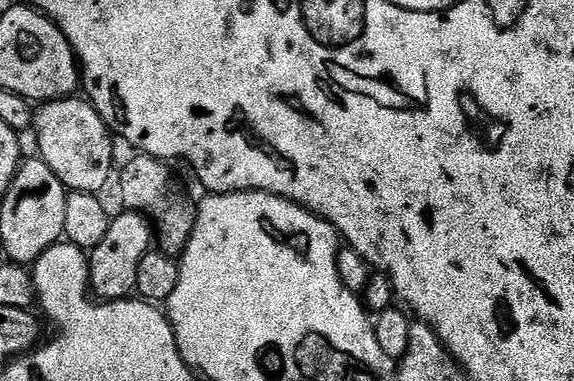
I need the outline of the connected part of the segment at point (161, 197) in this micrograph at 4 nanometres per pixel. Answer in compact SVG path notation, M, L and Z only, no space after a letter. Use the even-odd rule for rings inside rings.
M144 153L134 156L134 159L119 171L127 208L148 215L155 228L155 239L160 250L170 256L180 257L184 255L197 224L198 204L192 203L177 188L177 183L173 180L173 171L169 168L172 166L166 160L156 159L153 155Z

